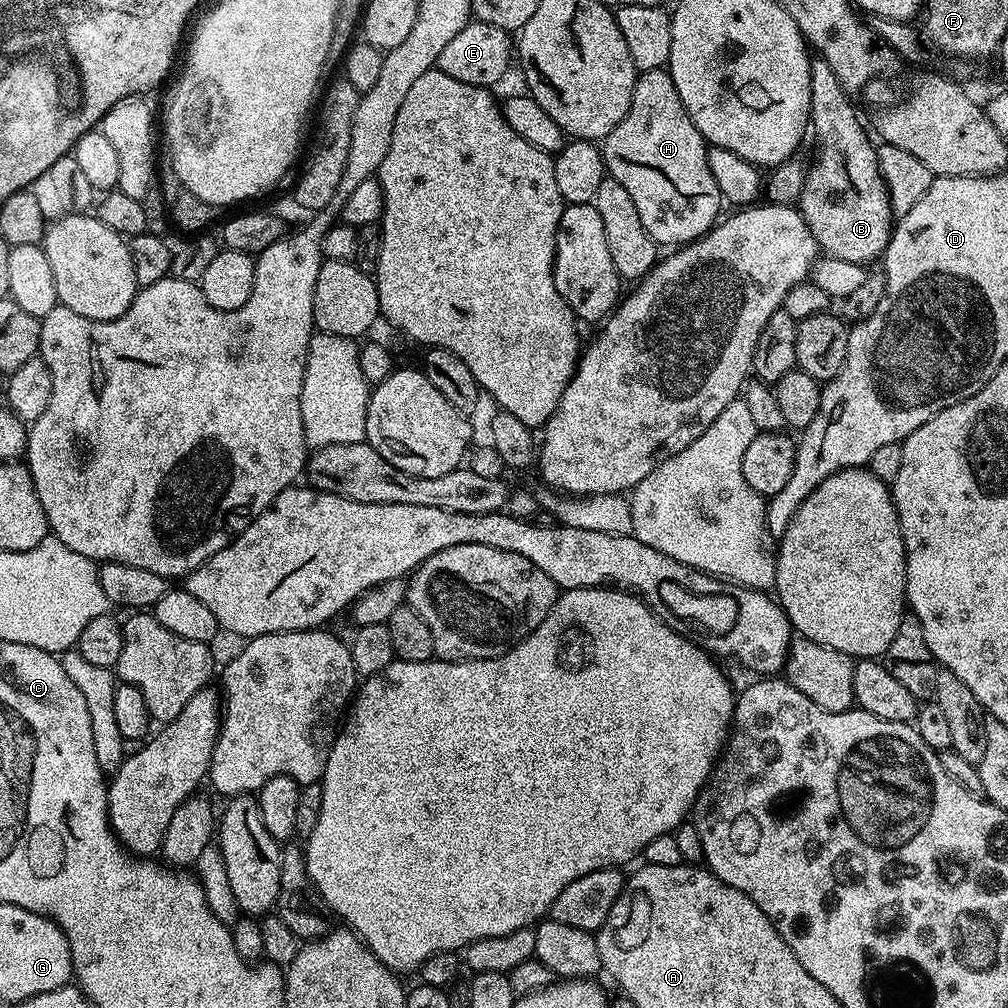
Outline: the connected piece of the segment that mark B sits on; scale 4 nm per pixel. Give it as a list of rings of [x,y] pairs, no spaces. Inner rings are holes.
[[[822,58],[811,61],[808,69],[808,90],[810,93],[810,124],[816,127],[816,136],[820,139],[820,153],[816,156],[816,169],[811,169],[804,191],[798,199],[800,213],[810,226],[816,243],[829,257],[844,259],[846,262],[863,266],[871,260],[879,261],[883,257],[888,239],[892,236],[892,209],[888,202],[888,192],[878,170],[878,158],[874,144],[868,141],[856,112],[852,109],[849,93],[840,87],[834,70]]]

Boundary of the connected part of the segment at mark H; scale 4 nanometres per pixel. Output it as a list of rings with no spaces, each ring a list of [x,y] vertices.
[[[664,68],[639,73],[634,86],[634,98],[630,102],[630,110],[626,114],[626,118],[622,118],[622,122],[618,122],[618,126],[614,126],[611,134],[604,137],[602,151],[607,175],[613,180],[622,182],[622,186],[626,186],[626,191],[630,193],[630,198],[634,201],[635,208],[638,209],[638,218],[642,218],[642,226],[646,226],[646,234],[650,234],[650,238],[654,238],[657,245],[676,244],[672,246],[685,246],[691,244],[692,241],[699,239],[717,223],[718,217],[716,215],[720,212],[722,197],[718,190],[718,182],[714,182],[714,174],[710,174],[708,150],[709,145],[706,143],[704,135],[694,126],[694,122],[686,114],[686,106],[682,106],[682,102],[678,98],[678,90],[674,86],[671,74]]]

